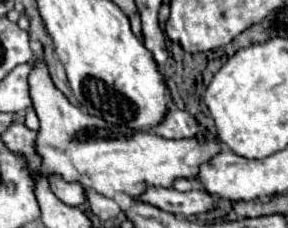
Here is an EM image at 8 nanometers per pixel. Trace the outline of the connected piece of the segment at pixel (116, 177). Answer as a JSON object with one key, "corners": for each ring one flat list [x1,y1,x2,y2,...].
{"corners":[[45,63,33,65,29,83,33,107,41,121,37,149,43,157,43,173,59,173,65,181,77,181,85,189,95,189,105,197,113,197,121,191,135,199,149,187,173,187,173,179,197,179,199,165,223,151,215,123,209,115,195,115,199,125,205,129,203,137,165,139,153,131,123,129,121,125,111,125,101,117,81,113,79,107,71,105,53,85]]}

